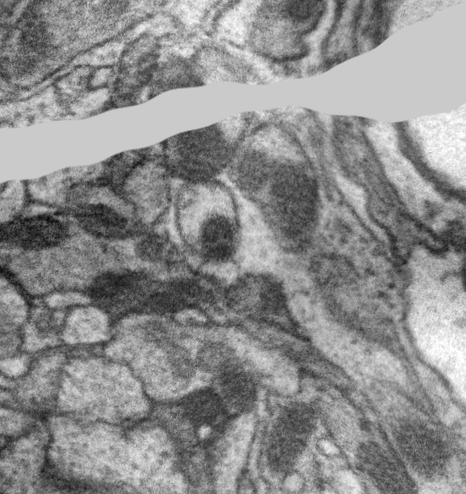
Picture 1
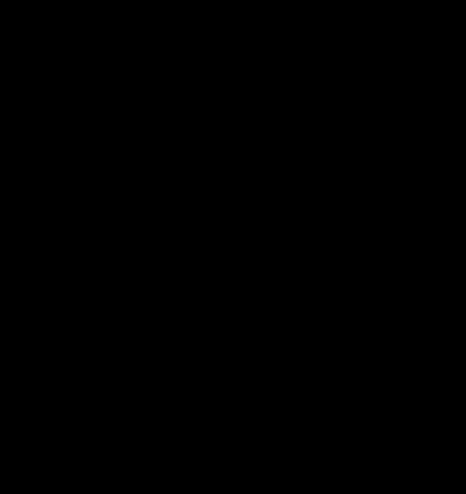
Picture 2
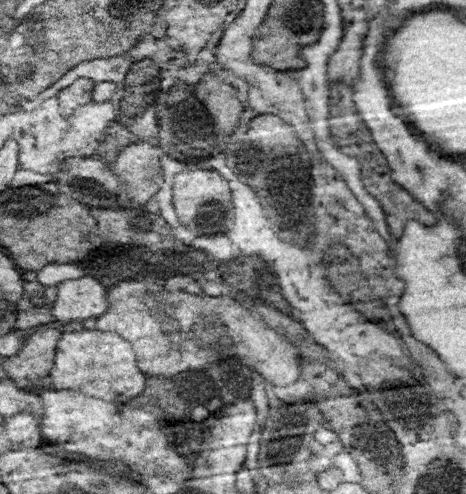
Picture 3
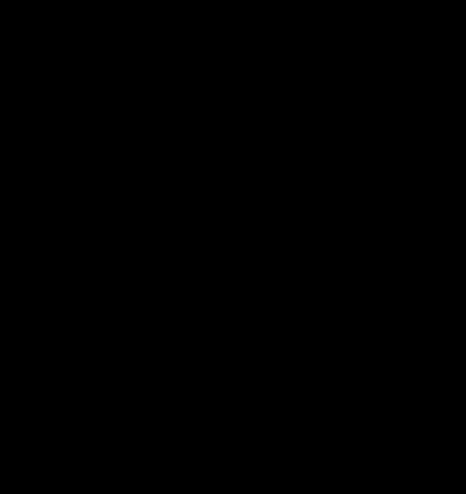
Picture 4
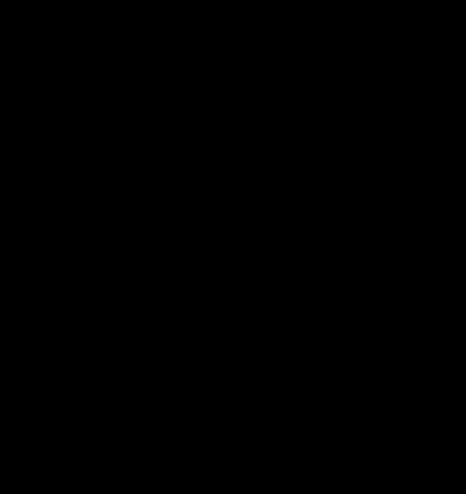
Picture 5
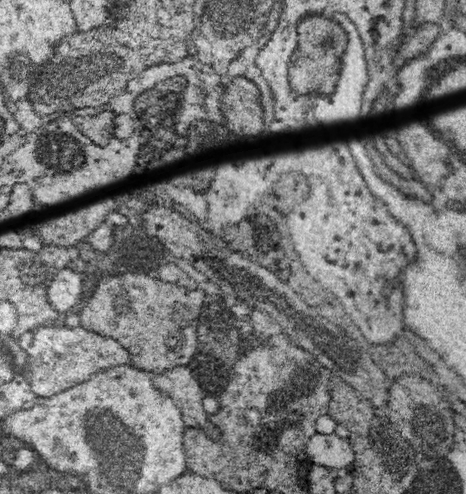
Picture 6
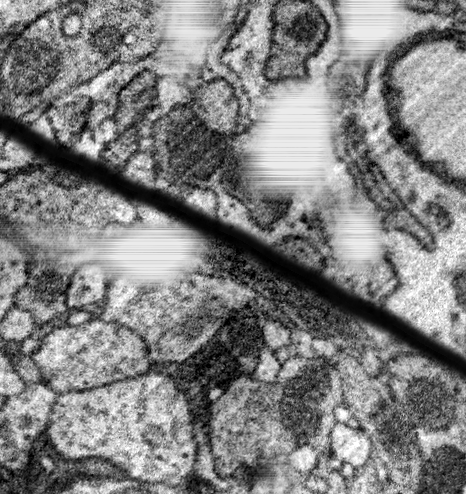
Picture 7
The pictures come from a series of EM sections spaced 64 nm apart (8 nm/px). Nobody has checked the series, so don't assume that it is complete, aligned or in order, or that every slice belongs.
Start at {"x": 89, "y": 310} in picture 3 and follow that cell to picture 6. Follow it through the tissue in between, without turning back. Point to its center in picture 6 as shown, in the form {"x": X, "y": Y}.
{"x": 65, "y": 290}

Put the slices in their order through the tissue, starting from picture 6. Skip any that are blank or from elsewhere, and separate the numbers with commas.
6, 7, 1, 3

